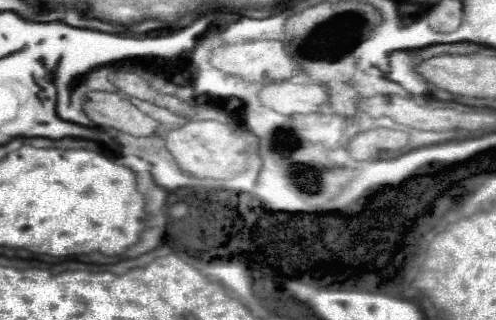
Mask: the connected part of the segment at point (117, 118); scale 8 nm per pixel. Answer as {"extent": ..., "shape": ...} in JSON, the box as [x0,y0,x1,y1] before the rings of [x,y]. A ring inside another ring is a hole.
{"extent":[83,91,161,135],"shape":[[[91,91],[83,101],[85,115],[97,127],[111,127],[129,135],[153,135],[161,131],[161,125],[141,113],[121,93]]]}

